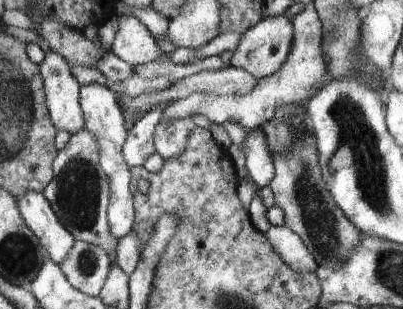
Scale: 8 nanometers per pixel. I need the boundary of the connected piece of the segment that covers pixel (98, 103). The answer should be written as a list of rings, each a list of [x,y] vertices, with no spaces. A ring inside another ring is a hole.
[[[89,83],[80,87],[79,103],[85,117],[85,128],[95,139],[99,146],[99,159],[103,171],[108,177],[110,189],[107,219],[111,235],[119,241],[133,229],[135,223],[135,209],[133,195],[131,195],[131,171],[123,159],[123,145],[127,141],[128,131],[125,129],[125,118],[117,103],[118,95],[101,83]]]

